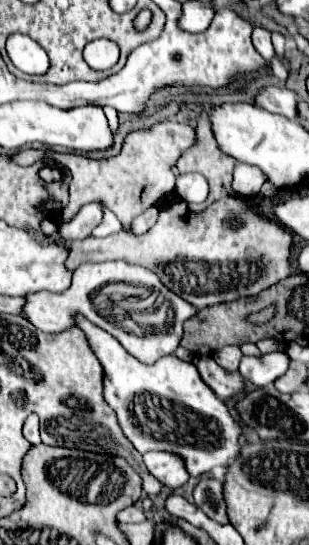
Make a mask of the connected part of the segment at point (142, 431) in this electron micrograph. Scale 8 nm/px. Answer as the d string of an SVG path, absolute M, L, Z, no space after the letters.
M82 315L76 316L76 326L85 333L94 356L98 356L104 368L104 400L116 412L118 424L134 448L140 454L148 452L142 460L158 482L174 492L184 486L190 476L206 474L214 466L226 466L236 458L240 450L240 424L232 420L224 402L202 382L192 362L184 362L172 354L154 364L142 364L110 334L90 324Z

